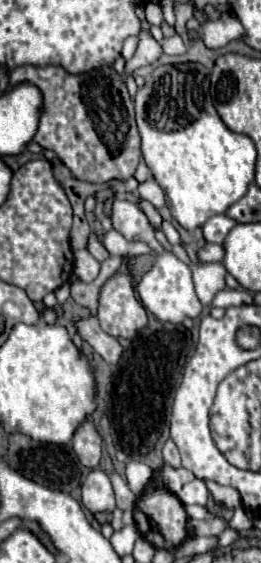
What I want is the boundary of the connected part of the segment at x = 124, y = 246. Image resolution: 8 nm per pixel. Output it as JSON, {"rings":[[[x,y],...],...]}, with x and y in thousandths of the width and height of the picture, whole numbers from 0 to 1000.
{"rings":[[[421,409],[421,412],[406,412],[398,416],[398,440],[429,451],[429,455],[513,455],[513,451],[575,451],[575,444],[567,444],[567,437],[559,433],[536,433],[536,430],[521,430],[521,433],[506,433],[506,430],[490,430],[460,412],[444,412],[444,409]]]}

